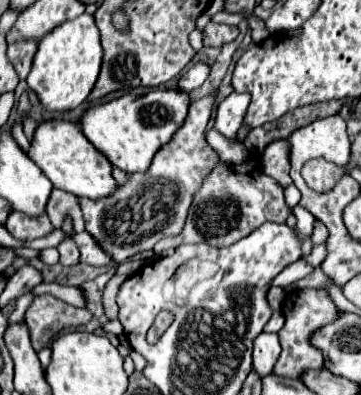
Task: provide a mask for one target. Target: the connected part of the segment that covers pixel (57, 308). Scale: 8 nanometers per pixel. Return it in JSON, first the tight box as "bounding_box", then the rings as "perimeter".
{"bounding_box":[24,295,92,351],"perimeter":[[[38,295],[34,297],[32,305],[28,307],[24,321],[30,329],[30,339],[34,351],[44,349],[54,335],[58,335],[66,327],[86,325],[92,319],[88,309],[76,309],[52,295]]]}

